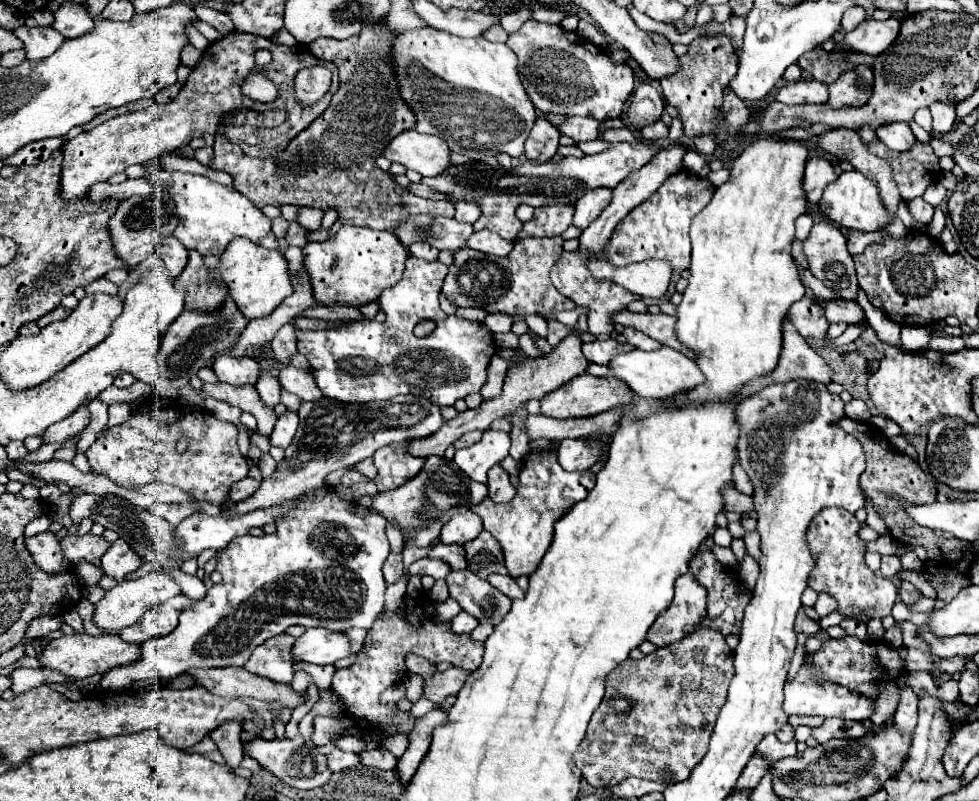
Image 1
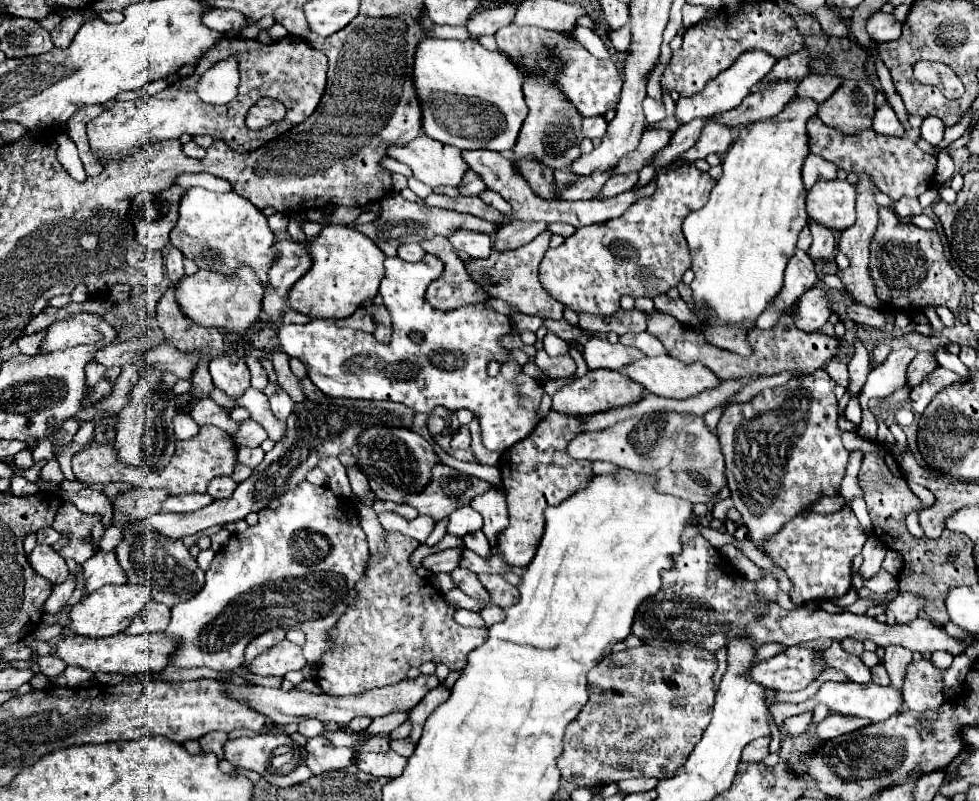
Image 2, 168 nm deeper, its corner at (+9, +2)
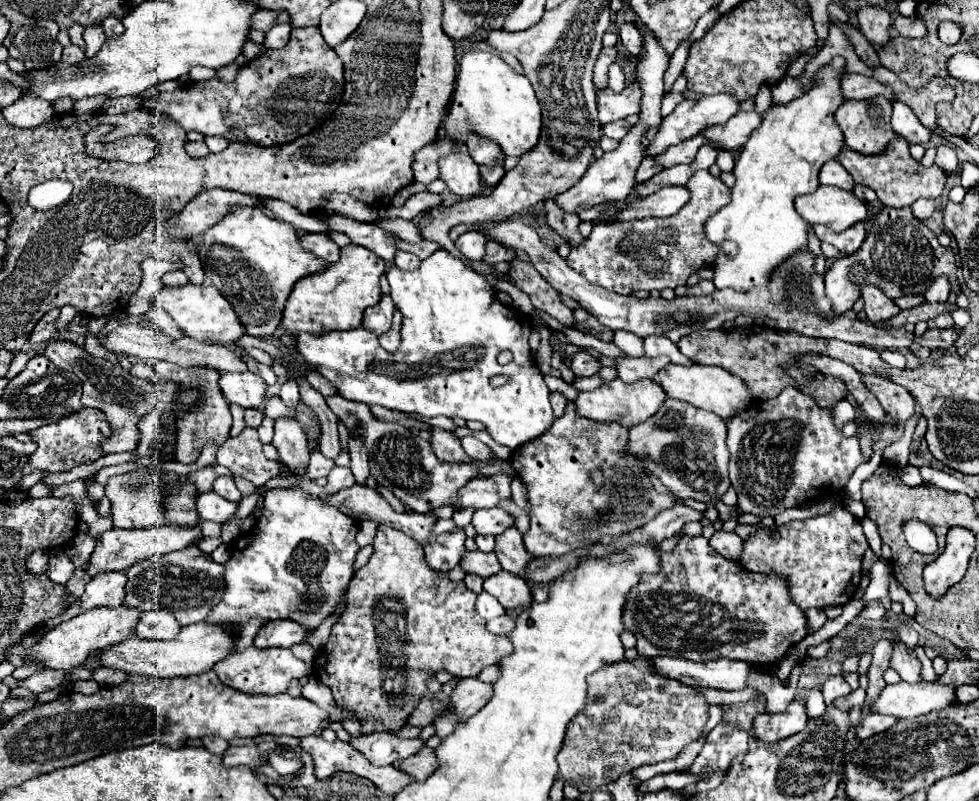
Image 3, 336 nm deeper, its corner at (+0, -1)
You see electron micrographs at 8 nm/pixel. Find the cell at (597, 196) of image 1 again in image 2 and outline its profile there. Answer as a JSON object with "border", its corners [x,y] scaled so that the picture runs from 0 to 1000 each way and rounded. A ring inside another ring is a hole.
{"border":[[[635,216],[635,218],[625,218],[617,236],[613,238],[613,246],[629,246],[631,241],[637,241],[646,236],[652,228],[652,216]]]}

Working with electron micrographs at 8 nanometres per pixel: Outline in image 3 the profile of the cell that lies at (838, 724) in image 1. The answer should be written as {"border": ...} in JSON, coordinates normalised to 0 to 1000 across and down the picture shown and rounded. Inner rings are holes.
{"border":[[[886,891],[882,899],[877,899],[877,901],[875,901],[875,906],[873,906],[873,919],[875,919],[877,924],[888,921],[888,919],[892,919],[892,916],[904,914],[904,911],[906,911],[906,909],[910,909],[914,901],[916,901],[916,896],[912,896],[912,894]]]}

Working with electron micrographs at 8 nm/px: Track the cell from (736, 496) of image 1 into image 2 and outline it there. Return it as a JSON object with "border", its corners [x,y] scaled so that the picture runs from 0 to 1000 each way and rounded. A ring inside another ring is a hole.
{"border":[[[662,516],[660,521],[644,521],[644,526],[625,531],[615,541],[594,541],[582,551],[580,568],[584,573],[623,576],[629,583],[670,596],[668,610],[672,615],[697,620],[707,628],[725,628],[742,605],[733,546],[721,533],[719,521],[709,521],[705,516]],[[703,543],[709,546],[705,561]]]}

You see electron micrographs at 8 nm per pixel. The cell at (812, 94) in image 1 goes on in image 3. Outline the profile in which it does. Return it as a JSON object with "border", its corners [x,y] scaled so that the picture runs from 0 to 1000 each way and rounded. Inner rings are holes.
{"border":[[[863,92],[859,97],[859,115],[861,115],[861,122],[882,125],[882,122],[892,122],[892,120],[902,117],[908,125],[912,125],[908,107],[896,102],[894,97],[886,97],[882,92]]]}

